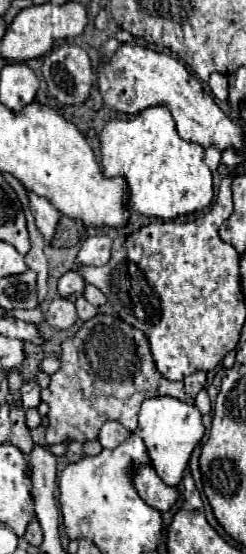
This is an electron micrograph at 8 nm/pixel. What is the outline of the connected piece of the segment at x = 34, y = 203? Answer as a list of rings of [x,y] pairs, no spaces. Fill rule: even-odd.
[[[27,192],[27,196],[29,196],[29,208],[31,208],[33,216],[35,216],[37,228],[41,230],[43,238],[49,242],[53,238],[53,234],[55,234],[55,228],[57,228],[57,222],[59,222],[61,214],[51,206],[49,200],[45,200],[45,198],[41,198],[41,196],[33,194],[33,192]]]

